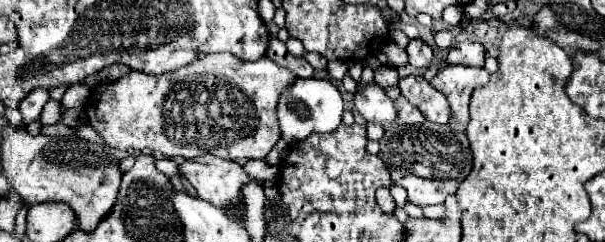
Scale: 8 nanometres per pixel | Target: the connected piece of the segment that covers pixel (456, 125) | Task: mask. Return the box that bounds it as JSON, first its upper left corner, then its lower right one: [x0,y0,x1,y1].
[429,65,489,133]

